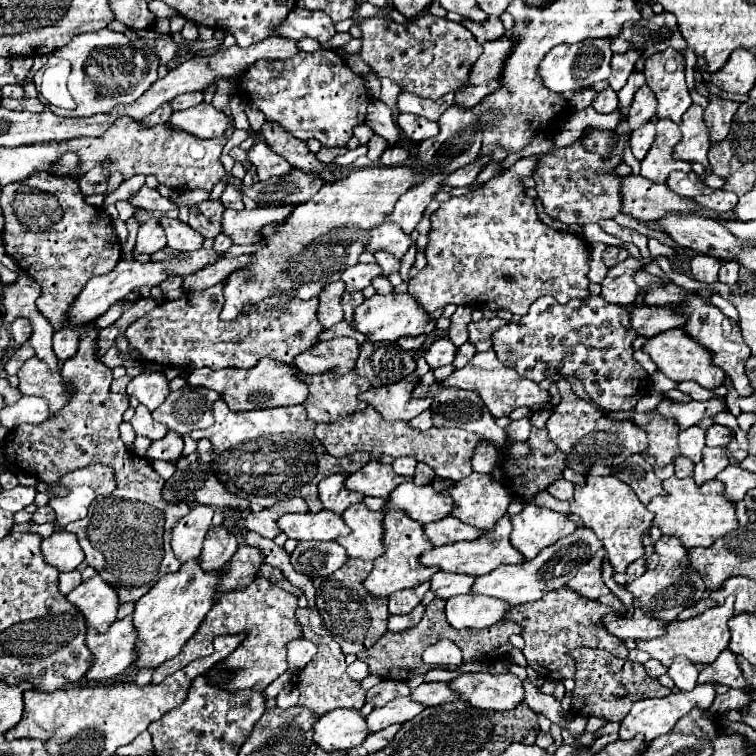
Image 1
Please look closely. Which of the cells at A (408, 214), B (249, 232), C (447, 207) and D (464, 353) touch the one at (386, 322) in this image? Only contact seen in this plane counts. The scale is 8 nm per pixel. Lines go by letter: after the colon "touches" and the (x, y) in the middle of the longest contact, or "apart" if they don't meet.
A: apart
B: apart
C: touches (418, 302)
D: apart

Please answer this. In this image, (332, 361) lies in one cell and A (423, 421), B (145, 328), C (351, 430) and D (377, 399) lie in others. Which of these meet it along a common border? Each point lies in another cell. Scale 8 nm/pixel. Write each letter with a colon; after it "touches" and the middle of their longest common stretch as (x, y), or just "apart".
A: apart
B: touches (302, 352)
C: apart
D: apart

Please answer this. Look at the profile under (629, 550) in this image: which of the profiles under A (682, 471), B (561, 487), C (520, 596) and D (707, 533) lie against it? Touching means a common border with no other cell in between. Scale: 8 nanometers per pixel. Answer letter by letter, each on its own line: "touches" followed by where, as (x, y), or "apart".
A: apart
B: touches (573, 492)
C: touches (594, 533)
D: touches (651, 513)

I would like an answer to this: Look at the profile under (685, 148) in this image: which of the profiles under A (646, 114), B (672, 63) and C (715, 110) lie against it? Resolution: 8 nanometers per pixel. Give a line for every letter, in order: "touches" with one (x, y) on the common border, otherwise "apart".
A: apart
B: touches (684, 113)
C: touches (706, 128)

